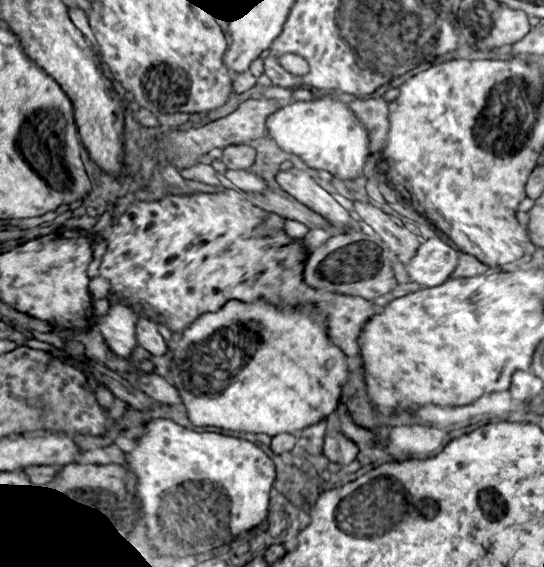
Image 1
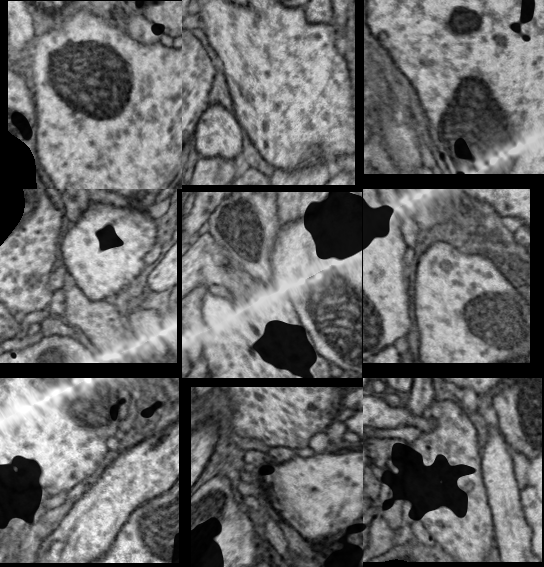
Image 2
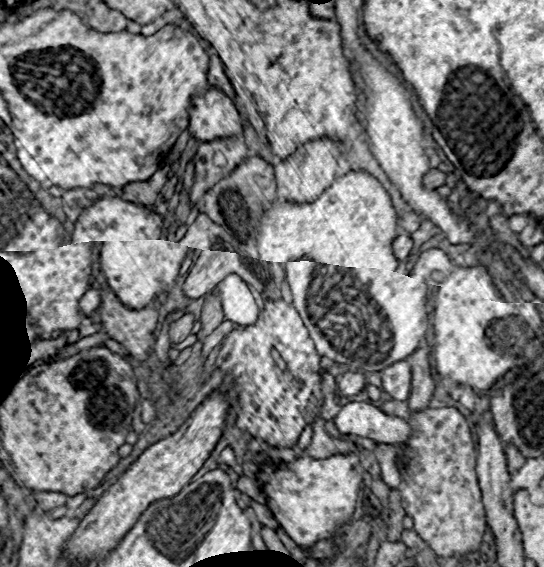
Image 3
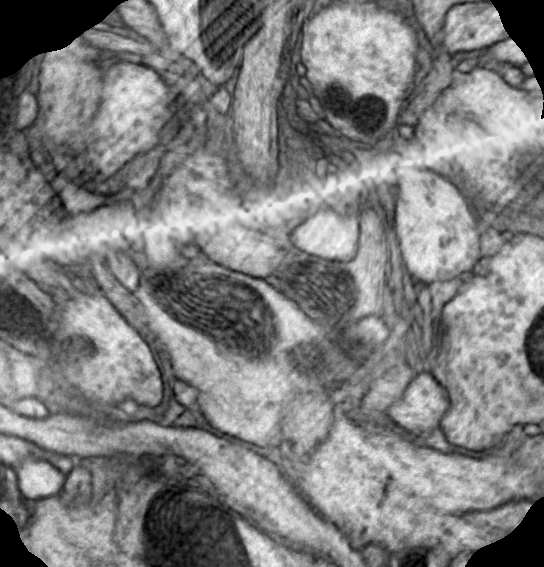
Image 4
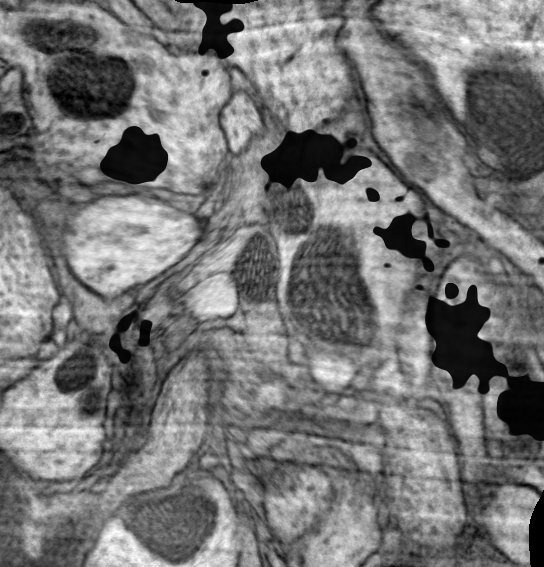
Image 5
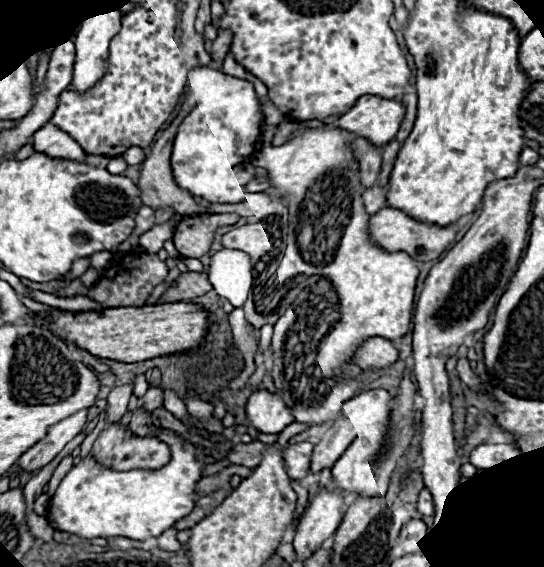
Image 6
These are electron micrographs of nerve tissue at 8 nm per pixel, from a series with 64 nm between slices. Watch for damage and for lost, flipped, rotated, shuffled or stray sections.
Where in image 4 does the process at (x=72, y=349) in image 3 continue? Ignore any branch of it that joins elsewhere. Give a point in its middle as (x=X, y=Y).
(x=384, y=143)

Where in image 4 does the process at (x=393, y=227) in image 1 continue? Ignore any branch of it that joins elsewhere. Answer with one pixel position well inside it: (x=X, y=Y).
(x=388, y=386)

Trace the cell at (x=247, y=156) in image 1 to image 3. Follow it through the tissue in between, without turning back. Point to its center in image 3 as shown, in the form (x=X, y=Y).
(x=180, y=330)

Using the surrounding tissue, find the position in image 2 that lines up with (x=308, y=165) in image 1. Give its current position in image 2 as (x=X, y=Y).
(x=138, y=268)

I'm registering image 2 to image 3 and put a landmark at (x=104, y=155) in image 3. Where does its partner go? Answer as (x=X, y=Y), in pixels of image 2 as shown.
(x=122, y=166)

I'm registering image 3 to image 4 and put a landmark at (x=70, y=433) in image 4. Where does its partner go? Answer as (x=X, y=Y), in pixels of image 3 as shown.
(x=521, y=270)

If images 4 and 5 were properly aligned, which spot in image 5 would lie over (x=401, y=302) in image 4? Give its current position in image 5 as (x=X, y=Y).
(x=224, y=217)

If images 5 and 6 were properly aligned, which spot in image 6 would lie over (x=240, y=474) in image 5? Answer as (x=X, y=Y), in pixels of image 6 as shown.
(x=121, y=394)

